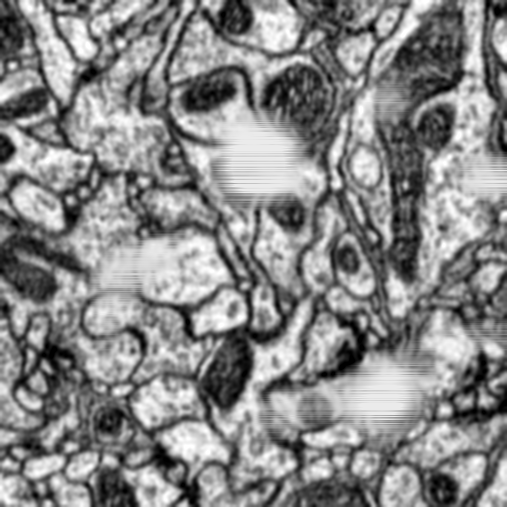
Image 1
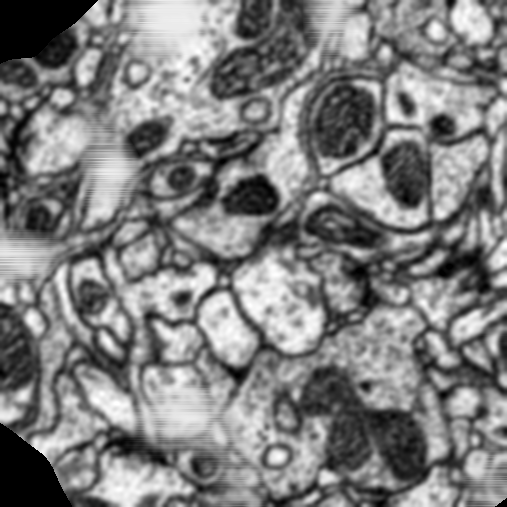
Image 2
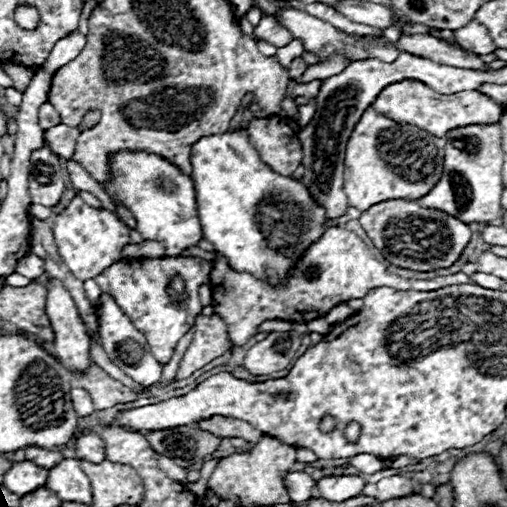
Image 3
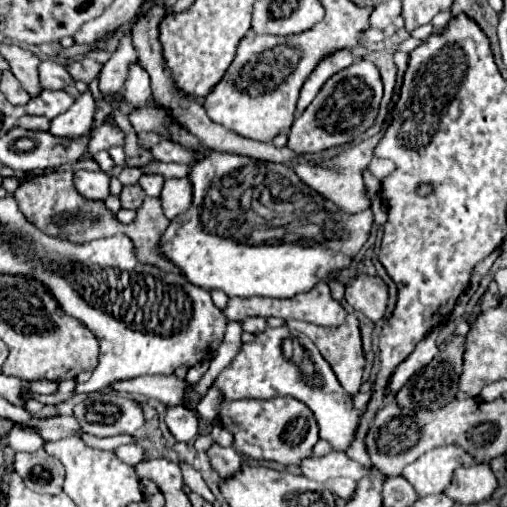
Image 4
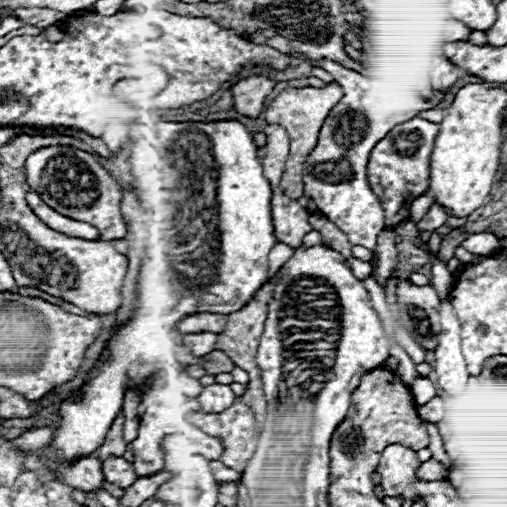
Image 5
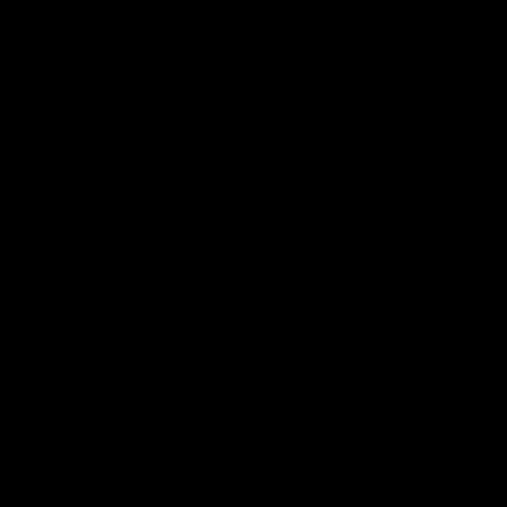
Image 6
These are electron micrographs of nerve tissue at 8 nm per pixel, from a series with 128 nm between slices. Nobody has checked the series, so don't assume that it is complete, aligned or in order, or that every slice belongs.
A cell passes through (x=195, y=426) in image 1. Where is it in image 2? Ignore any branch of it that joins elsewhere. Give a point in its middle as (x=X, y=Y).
(x=101, y=392)

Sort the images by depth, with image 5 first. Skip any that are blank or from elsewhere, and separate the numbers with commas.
5, 4, 3, 2, 1

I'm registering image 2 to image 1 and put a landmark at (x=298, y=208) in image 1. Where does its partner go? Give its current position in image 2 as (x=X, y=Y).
(x=263, y=191)

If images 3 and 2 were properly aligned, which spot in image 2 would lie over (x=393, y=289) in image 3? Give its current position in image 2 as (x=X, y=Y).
(x=279, y=106)

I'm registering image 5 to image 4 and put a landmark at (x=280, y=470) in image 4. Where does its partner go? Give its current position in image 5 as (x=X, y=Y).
(x=438, y=148)

